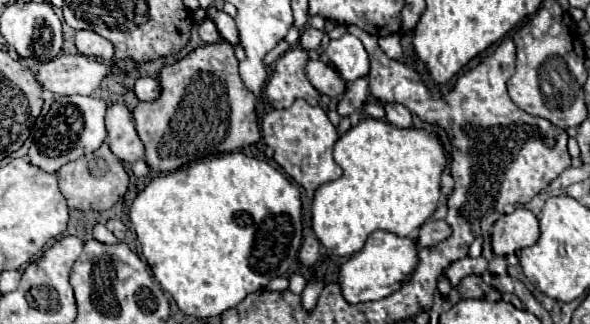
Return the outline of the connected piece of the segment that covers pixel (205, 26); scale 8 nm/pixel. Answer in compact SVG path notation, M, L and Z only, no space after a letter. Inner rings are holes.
M205 19L205 21L199 25L199 37L201 37L203 43L217 43L217 41L219 41L217 29L215 29L215 25L213 25L209 19Z

